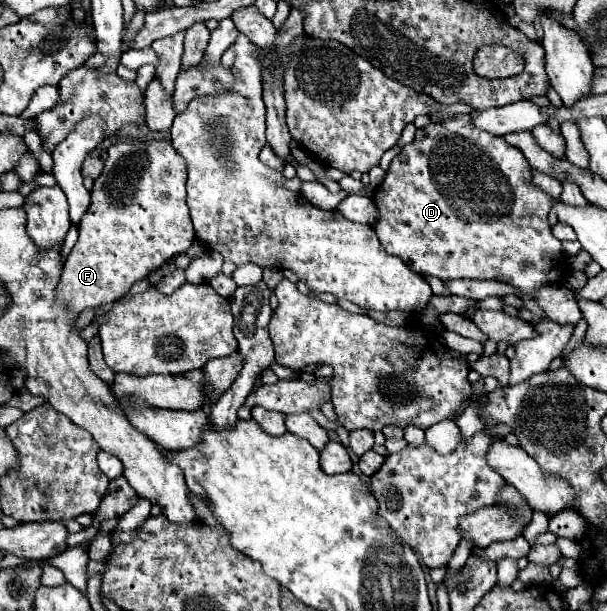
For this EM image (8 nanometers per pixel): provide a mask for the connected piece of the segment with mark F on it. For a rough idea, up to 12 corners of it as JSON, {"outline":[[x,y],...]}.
{"outline":[[170,141],[108,149],[56,297],[78,319],[188,251]]}

